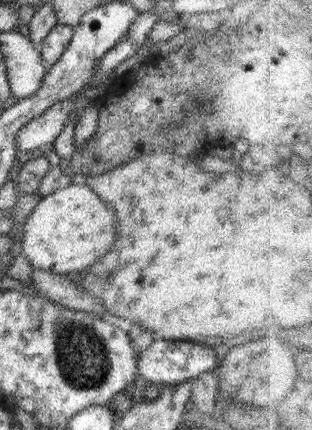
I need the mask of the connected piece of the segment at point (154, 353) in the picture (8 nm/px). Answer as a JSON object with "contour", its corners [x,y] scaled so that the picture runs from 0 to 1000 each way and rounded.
{"contour":[[[500,784],[462,816],[442,819],[442,872],[516,902],[635,879],[647,867],[692,863],[699,833],[683,805],[603,793],[535,793]]]}

